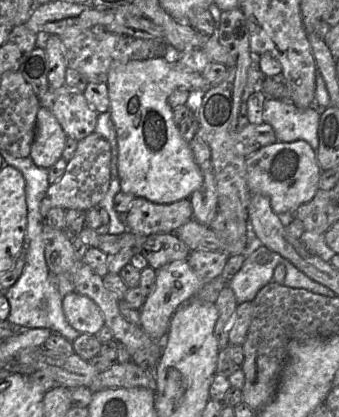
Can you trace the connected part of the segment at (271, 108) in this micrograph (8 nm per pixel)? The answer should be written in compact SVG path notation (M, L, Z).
M266 99L263 107L263 123L273 128L276 142L305 141L314 151L319 146L319 118L317 108L301 110L291 100Z

